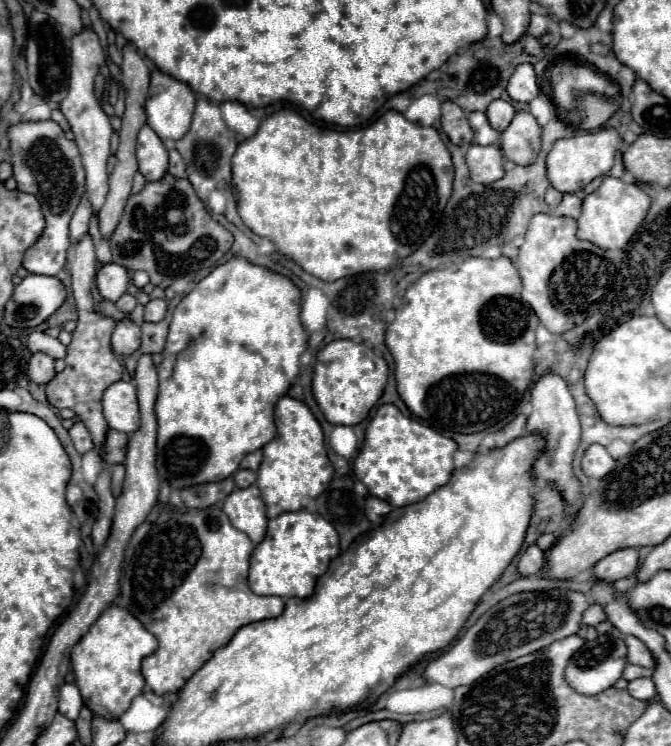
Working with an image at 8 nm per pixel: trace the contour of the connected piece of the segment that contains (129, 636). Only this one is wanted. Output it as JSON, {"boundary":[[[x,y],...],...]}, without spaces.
{"boundary":[[[117,605],[107,607],[71,651],[71,669],[85,707],[89,707],[93,715],[103,715],[103,719],[119,719],[129,709],[131,701],[143,693],[145,679],[141,675],[141,661],[155,649],[155,635],[127,609]]]}

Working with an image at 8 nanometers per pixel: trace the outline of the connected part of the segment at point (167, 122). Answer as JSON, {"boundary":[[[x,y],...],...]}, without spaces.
{"boundary":[[[153,71],[147,99],[147,125],[161,139],[181,139],[191,125],[195,109],[193,91],[173,77]]]}

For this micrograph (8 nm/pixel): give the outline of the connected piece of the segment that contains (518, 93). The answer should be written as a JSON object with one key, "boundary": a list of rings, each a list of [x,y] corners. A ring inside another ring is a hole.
{"boundary":[[[525,63],[515,69],[515,73],[509,79],[507,93],[513,101],[521,101],[521,103],[529,103],[533,97],[537,97],[539,87],[537,87],[533,65]]]}

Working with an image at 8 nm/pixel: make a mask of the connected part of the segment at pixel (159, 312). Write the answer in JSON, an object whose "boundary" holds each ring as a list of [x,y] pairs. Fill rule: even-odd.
{"boundary":[[[151,299],[145,305],[145,321],[161,321],[167,311],[167,301],[165,299]]]}

